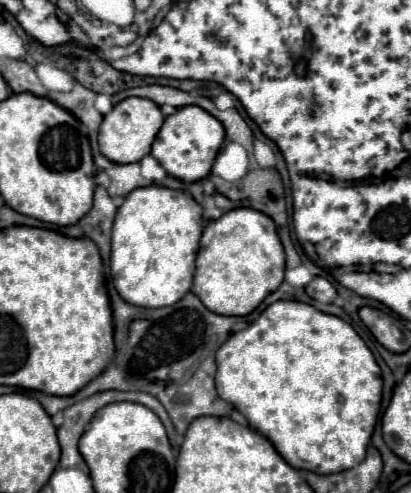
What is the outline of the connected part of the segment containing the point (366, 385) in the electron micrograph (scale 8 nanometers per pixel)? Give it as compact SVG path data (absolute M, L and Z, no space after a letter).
M275 301L273 305L269 305L263 315L251 323L247 329L233 333L219 349L217 349L217 375L215 375L215 385L217 385L217 393L221 395L221 399L225 399L227 403L231 403L247 421L249 425L259 431L263 437L267 437L277 453L295 469L305 469L305 471L313 471L319 475L329 475L329 473L339 473L345 469L351 469L355 465L359 465L365 459L367 445L371 441L377 417L379 417L379 409L381 409L381 369L373 357L373 353L369 351L369 347L365 345L365 341L357 335L357 331L345 323L343 319L335 317L335 315L327 315L321 313L319 309L307 305L307 303L299 303L299 301Z

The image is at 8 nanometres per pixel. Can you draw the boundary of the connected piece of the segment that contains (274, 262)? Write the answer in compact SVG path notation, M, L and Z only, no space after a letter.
M231 209L203 231L191 291L217 315L249 315L283 283L283 273L285 253L273 219L255 209Z

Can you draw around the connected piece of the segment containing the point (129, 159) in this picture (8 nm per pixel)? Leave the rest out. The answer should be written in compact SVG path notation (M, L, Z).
M127 97L113 107L111 113L103 117L99 129L99 149L113 163L137 163L149 155L153 139L163 125L163 113L151 99Z

